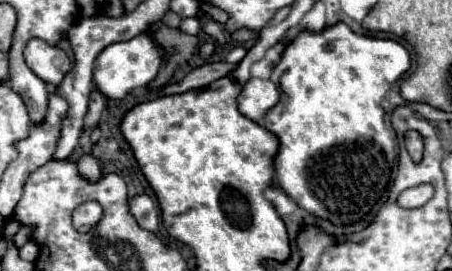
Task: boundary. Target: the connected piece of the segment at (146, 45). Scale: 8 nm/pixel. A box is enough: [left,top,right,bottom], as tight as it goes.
[93,33,163,99]

